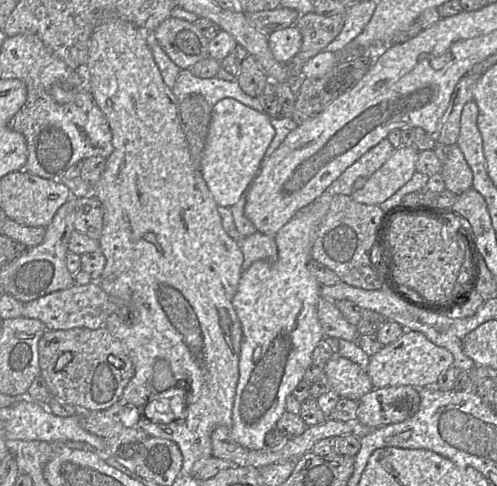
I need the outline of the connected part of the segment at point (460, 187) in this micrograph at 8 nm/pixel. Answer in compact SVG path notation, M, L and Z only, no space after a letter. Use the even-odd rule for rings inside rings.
M457 144L450 146L448 159L443 164L440 173L445 182L445 188L456 195L472 187L472 170Z

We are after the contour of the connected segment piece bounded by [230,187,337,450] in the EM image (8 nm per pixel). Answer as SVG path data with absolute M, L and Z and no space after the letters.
M326 190L310 204L301 208L275 234L278 257L274 262L258 260L242 272L232 305L241 323L243 337L239 355L239 379L232 410L232 438L250 450L265 447L266 434L286 411L286 398L303 380L306 369L312 365L311 356L325 335L319 324L317 305L322 298L321 287L309 272L307 265L311 258L315 232L327 214L334 195Z

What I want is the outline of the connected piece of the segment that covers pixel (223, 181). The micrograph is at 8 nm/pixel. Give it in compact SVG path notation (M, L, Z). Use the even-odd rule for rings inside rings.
M229 97L221 99L212 107L200 170L217 205L231 207L248 190L274 136L275 129L265 112L259 112Z

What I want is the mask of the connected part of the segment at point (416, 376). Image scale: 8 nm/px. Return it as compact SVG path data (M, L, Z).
M406 330L397 340L382 348L369 359L366 373L374 388L389 386L435 386L442 372L454 364L453 355L432 343L423 333Z

